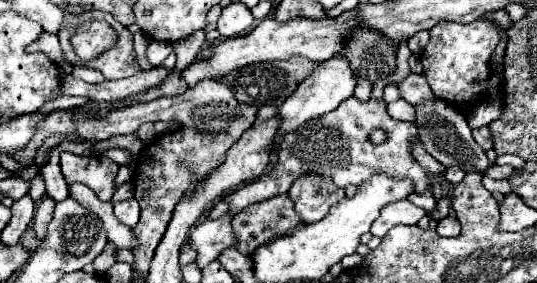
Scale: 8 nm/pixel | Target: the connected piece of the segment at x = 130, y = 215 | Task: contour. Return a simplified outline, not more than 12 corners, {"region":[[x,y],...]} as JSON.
{"region":[[136,200],[114,204],[114,214],[132,228],[140,218]]}

